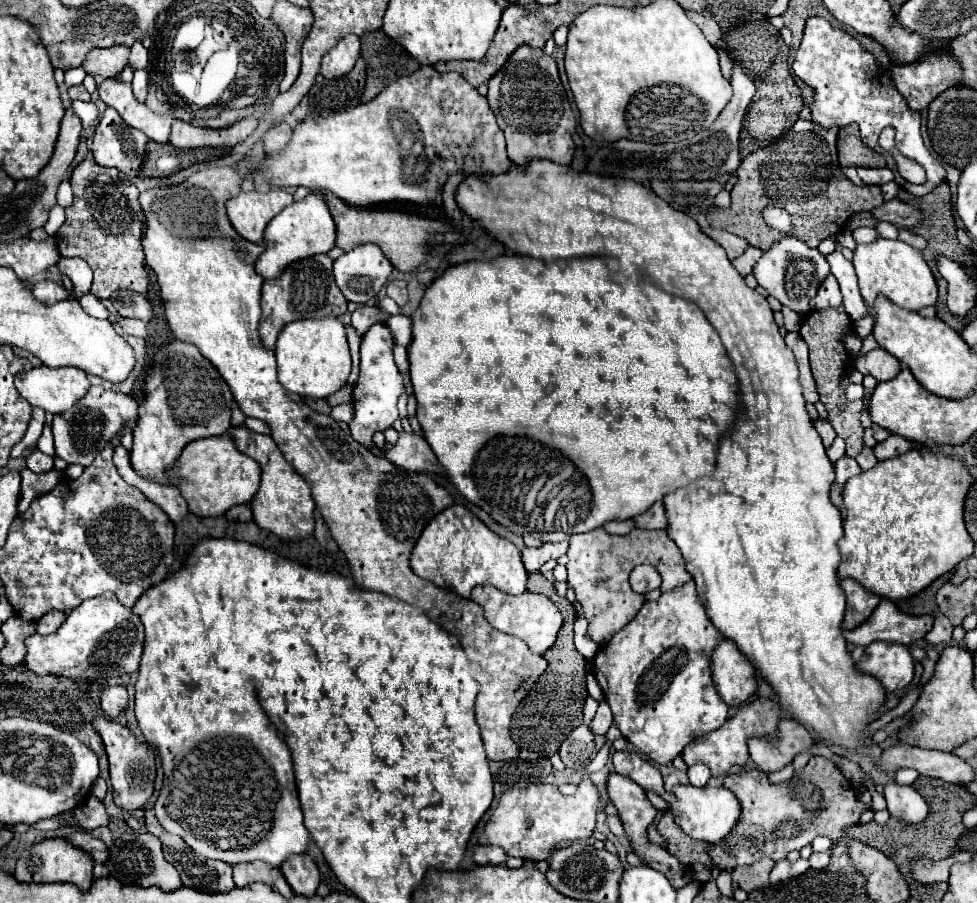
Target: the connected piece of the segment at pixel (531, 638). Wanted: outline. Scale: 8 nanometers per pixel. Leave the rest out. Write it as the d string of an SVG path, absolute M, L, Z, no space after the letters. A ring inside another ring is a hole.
M478 585L472 591L470 599L482 605L490 625L494 625L502 633L520 637L528 645L530 651L542 655L546 649L550 649L556 643L556 635L562 627L562 613L546 595L532 593L532 591L524 591L522 595L508 595L508 593L498 591L492 585Z

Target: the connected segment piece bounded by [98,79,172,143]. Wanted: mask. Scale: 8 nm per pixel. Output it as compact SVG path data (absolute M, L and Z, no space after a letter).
M104 79L98 87L100 99L118 111L118 115L126 121L126 125L140 129L154 143L168 143L172 117L156 115L146 105L140 105L132 95L130 83L122 83L118 79Z

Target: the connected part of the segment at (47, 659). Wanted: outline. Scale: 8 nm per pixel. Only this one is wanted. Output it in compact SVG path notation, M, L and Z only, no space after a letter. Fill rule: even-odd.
M104 593L96 599L86 599L84 603L80 603L62 623L62 627L52 633L52 635L38 635L34 633L32 637L26 639L26 647L28 647L28 655L24 659L26 667L30 671L34 671L36 675L66 675L66 677L78 677L82 675L84 667L96 667L102 669L102 673L106 677L102 679L110 679L122 673L132 673L138 671L138 663L140 663L140 655L142 655L142 645L144 645L144 631L142 631L142 623L138 623L138 617L132 613L132 609L124 607L114 593Z

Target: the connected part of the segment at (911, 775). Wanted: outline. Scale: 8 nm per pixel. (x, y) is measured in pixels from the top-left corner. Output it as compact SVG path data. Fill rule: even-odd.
M896 769L894 771L894 781L898 785L912 785L918 779L918 771L916 769Z

